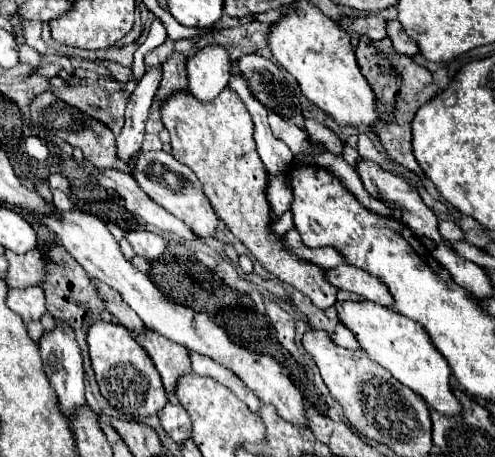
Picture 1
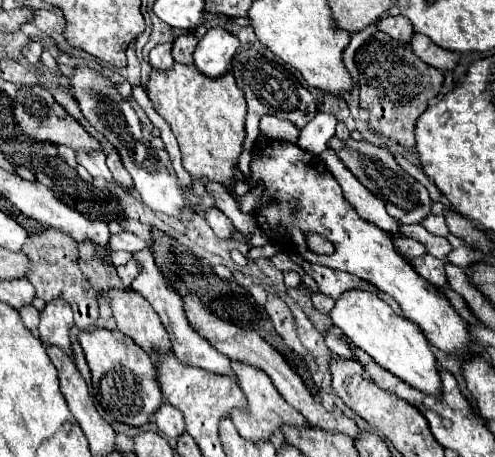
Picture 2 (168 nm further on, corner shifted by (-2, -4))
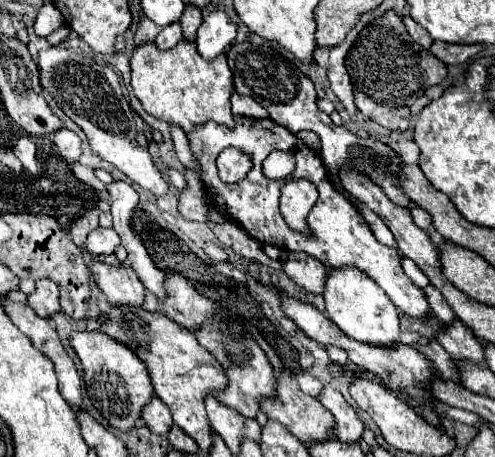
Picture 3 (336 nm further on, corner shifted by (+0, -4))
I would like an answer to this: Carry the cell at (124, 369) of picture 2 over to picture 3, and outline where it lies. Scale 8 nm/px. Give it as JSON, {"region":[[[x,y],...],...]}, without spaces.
{"region":[[[72,332],[70,346],[82,362],[86,392],[92,404],[108,420],[110,426],[122,432],[132,430],[142,416],[142,408],[154,396],[146,364],[126,344],[112,340],[104,332]]]}

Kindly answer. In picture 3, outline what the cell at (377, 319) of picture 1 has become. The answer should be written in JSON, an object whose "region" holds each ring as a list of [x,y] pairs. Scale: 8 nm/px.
{"region":[[[334,268],[330,270],[328,282],[326,282],[326,310],[328,318],[352,340],[366,342],[372,346],[392,348],[400,344],[400,320],[398,310],[390,302],[390,298],[380,290],[372,278],[358,272],[356,268]]]}

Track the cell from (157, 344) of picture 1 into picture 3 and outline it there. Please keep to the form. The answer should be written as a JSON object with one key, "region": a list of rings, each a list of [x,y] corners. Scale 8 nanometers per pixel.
{"region":[[[102,262],[92,264],[92,274],[96,278],[98,288],[106,294],[110,306],[142,306],[144,304],[144,286],[136,278],[132,268],[114,268],[104,266]]]}

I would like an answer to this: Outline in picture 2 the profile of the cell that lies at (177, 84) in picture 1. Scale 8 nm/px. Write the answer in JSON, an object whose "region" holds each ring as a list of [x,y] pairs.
{"region":[[[192,32],[178,36],[174,40],[174,48],[172,48],[174,60],[180,64],[192,64],[192,54],[194,54],[196,44],[198,44],[198,38]]]}

